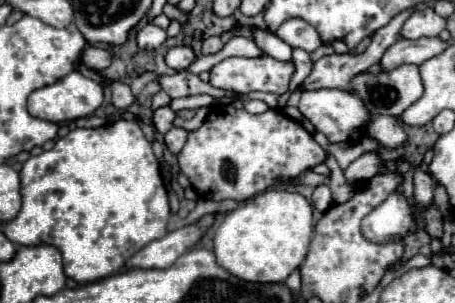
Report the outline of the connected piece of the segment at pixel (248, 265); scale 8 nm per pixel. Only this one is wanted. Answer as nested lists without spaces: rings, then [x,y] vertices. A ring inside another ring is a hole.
[[[269,188],[241,208],[227,212],[215,232],[217,264],[247,282],[285,282],[305,260],[313,236],[313,206],[299,192]]]

